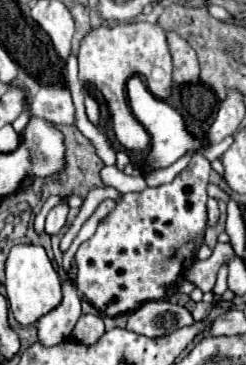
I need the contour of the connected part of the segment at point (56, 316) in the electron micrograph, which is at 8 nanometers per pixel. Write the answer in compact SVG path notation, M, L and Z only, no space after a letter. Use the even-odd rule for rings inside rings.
M65 279L63 301L59 309L53 309L51 313L47 313L47 317L41 317L37 321L39 343L45 347L53 347L65 341L71 335L71 329L75 327L79 317L81 317L81 303L79 303L77 287L71 279Z

